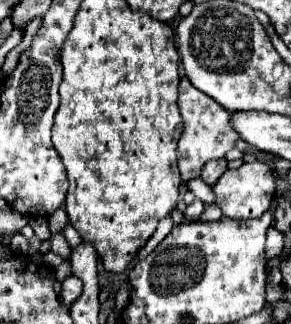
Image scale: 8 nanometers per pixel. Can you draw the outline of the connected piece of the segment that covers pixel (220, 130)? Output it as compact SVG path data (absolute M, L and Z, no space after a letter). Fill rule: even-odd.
M186 77L180 81L178 107L180 107L180 115L182 115L182 123L184 123L184 131L178 141L178 167L180 167L182 179L188 181L194 177L200 177L200 167L206 161L216 159L216 157L224 157L240 137L228 125L230 113L222 105L212 101L212 97L204 95L196 87L192 87L186 81Z

